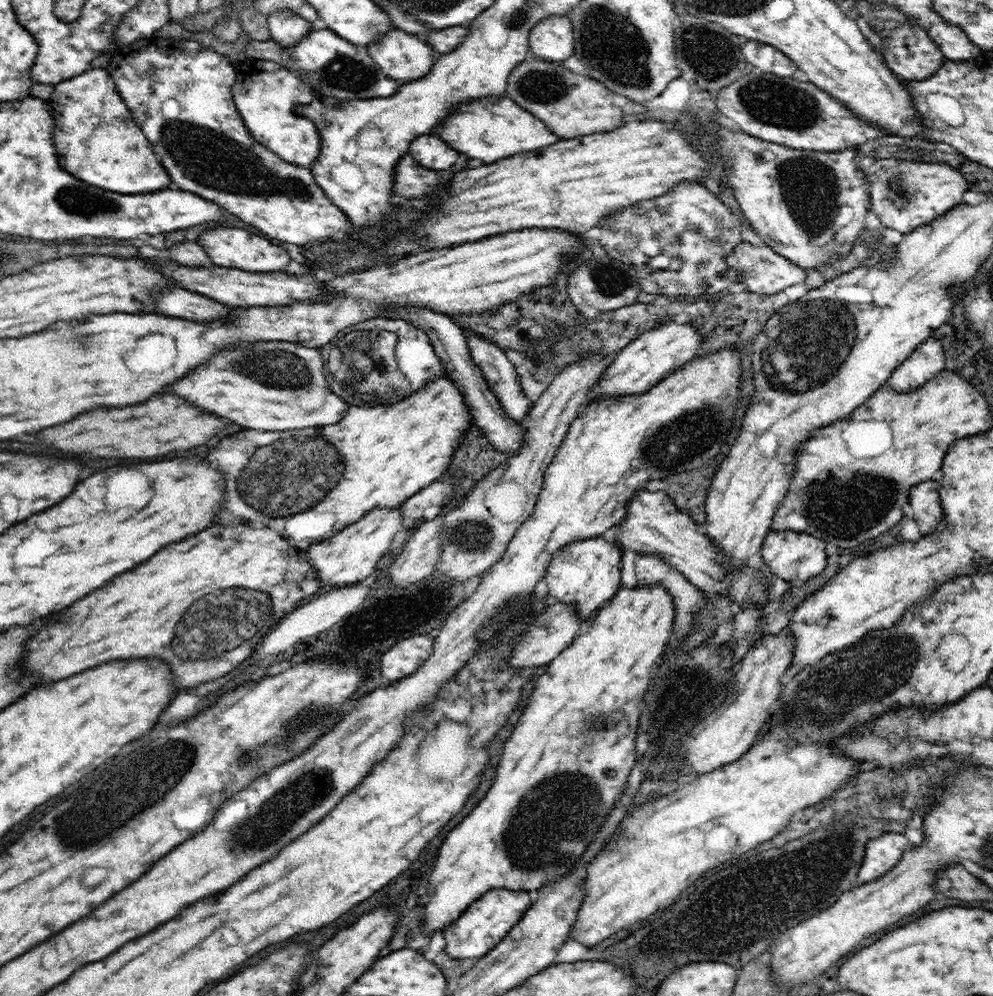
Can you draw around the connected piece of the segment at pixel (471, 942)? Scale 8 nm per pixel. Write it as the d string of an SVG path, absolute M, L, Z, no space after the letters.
M492 888L475 900L450 926L443 929L446 952L450 958L481 958L492 950L510 929L524 916L531 905L528 891L512 891L506 888Z

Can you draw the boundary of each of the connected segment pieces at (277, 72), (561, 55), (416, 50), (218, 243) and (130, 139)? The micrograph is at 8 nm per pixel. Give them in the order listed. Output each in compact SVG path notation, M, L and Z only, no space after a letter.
M246 56L234 67L237 79L232 86L232 98L238 114L244 119L244 124L248 126L254 139L282 160L311 168L320 154L318 127L306 115L306 107L314 97L311 86L288 68L271 60Z
M552 15L541 20L529 34L529 50L545 60L566 60L574 54L572 19Z
M402 29L388 30L366 49L386 76L402 84L426 76L435 62L432 47L426 40Z
M216 228L202 234L200 244L208 252L214 264L228 266L228 268L240 268L248 272L278 272L286 270L286 266L292 262L288 252L280 246L274 246L269 238L260 236L260 232L242 230L242 228Z
M90 68L53 85L46 107L54 117L52 140L62 169L92 186L112 192L156 192L166 190L170 176L156 160L152 144L134 122L132 113L105 68Z

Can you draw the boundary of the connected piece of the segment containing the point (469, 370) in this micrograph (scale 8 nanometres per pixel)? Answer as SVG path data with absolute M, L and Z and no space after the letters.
M416 306L390 310L390 312L384 312L382 316L404 318L406 322L412 322L416 328L424 330L433 344L436 356L442 362L443 372L450 377L450 380L454 382L456 388L462 394L474 422L484 431L488 440L500 452L509 452L510 455L516 451L519 452L519 448L522 448L525 439L526 423L515 422L515 420L506 416L502 405L498 402L498 397L490 390L483 372L472 361L472 355L470 355L470 349L468 349L468 343L466 343L466 335L464 335L464 328L458 327L448 315L432 312L428 308L416 308Z

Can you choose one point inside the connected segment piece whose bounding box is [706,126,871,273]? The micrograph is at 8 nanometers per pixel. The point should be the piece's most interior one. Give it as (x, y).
(810, 206)

